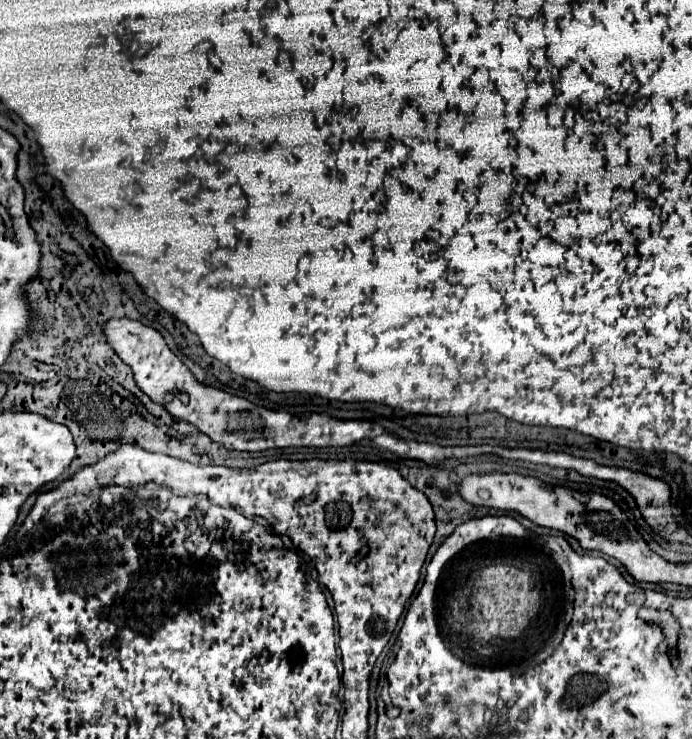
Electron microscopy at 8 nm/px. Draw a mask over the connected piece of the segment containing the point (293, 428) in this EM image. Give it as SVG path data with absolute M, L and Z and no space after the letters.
M109 319L103 325L103 333L111 349L127 363L135 373L139 389L161 403L173 417L195 425L201 433L209 435L215 443L237 451L265 451L283 447L347 447L351 443L372 440L383 433L377 423L371 421L339 421L323 413L311 413L307 417L293 417L285 411L269 411L249 403L243 397L229 395L225 391L199 383L191 371L171 353L159 331L145 327L139 321Z

